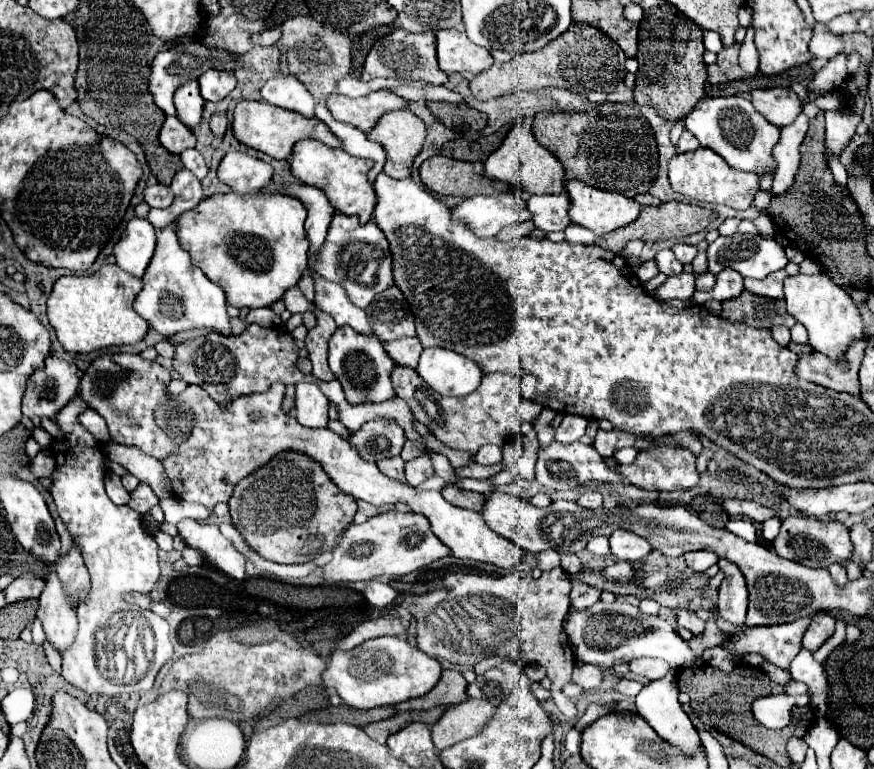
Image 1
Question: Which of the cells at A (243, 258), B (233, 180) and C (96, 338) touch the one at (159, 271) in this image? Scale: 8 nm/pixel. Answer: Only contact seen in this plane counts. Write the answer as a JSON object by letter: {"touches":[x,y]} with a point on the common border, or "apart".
{"A":{"touches":[198,267]},"B":"apart","C":{"touches":[135,309]}}

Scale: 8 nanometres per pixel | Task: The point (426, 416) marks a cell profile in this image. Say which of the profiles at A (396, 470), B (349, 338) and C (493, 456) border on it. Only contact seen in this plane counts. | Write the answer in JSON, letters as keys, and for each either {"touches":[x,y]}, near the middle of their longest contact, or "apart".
{"A":"apart","B":{"touches":[391,381]},"C":{"touches":[482,446]}}

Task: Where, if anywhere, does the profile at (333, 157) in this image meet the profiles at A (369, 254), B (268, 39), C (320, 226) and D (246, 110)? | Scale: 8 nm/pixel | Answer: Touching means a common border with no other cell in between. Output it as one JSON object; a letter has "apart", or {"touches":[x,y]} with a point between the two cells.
{"A":{"touches":[354,215]},"B":"apart","C":{"touches":[322,191]},"D":{"touches":[312,139]}}

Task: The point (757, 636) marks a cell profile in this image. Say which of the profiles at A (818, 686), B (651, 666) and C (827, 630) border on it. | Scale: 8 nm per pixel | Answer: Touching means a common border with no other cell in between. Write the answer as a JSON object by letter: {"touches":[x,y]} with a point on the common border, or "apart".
{"A":{"touches":[793,657]},"B":"apart","C":{"touches":[806,629]}}

